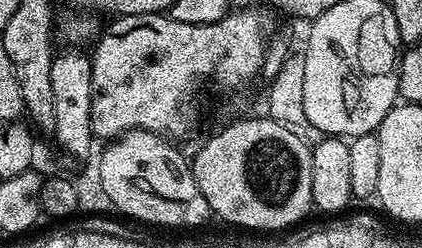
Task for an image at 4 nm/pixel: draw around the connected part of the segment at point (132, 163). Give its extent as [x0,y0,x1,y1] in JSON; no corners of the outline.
[97,128,211,228]

